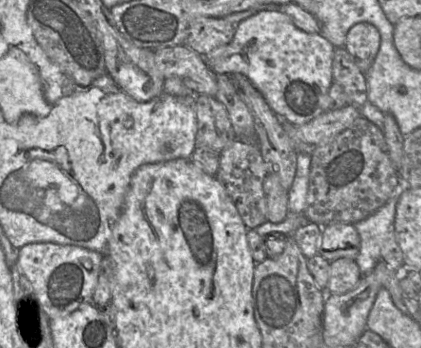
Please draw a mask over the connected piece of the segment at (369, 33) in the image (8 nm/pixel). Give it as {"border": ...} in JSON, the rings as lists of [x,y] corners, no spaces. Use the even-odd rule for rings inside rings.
{"border":[[[356,23],[349,29],[346,35],[344,48],[351,55],[362,73],[366,73],[372,66],[379,47],[380,33],[370,23]]]}

